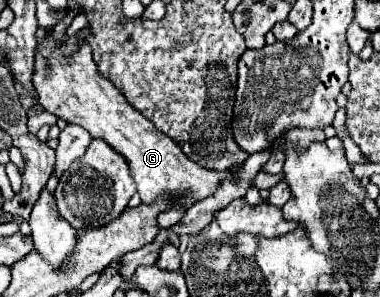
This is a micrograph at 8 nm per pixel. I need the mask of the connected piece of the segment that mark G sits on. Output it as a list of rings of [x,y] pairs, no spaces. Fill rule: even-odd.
[[[50,31],[50,37],[36,51],[34,69],[36,71],[32,79],[34,87],[38,89],[36,93],[40,105],[58,119],[76,123],[84,127],[94,139],[104,139],[110,147],[114,147],[128,161],[144,205],[154,203],[158,195],[172,195],[176,209],[188,209],[200,197],[212,195],[224,179],[236,179],[230,171],[206,169],[188,159],[168,135],[158,131],[124,99],[124,95],[110,81],[98,75],[96,63],[92,61],[92,51],[86,43],[80,43],[80,49],[70,59],[66,59],[58,49],[54,49]],[[46,59],[50,61],[50,69],[46,69]]]

